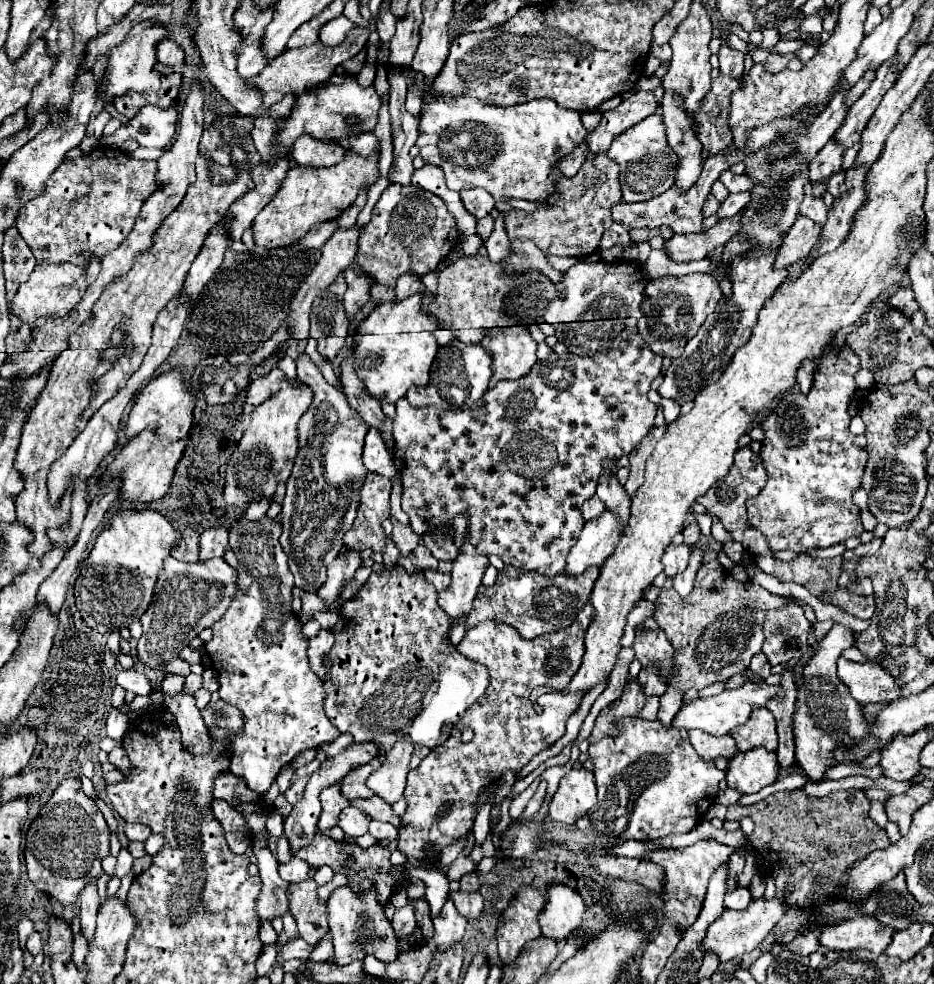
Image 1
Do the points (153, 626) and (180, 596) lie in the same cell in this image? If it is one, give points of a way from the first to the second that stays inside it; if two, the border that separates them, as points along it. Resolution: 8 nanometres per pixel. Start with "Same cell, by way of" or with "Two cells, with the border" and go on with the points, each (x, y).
Same cell, by way of (169, 613)

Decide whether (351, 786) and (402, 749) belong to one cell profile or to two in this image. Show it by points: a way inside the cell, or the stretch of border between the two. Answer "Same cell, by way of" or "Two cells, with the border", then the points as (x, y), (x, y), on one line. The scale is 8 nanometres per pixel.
Two cells, with the border (375, 796), (375, 793), (367, 786), (367, 780), (372, 776), (372, 773), (374, 773), (374, 771), (376, 771), (376, 769), (380, 767), (381, 764)

